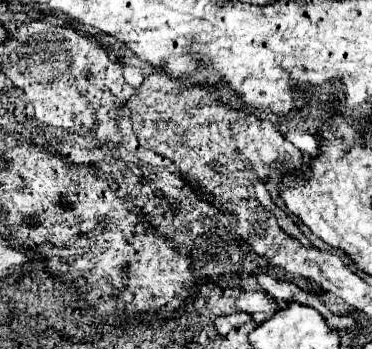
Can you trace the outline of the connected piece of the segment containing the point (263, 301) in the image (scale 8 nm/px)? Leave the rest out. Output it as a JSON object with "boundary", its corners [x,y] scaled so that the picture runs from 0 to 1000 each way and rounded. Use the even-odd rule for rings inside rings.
{"boundary":[[[688,834],[688,840],[656,840],[640,862],[634,862],[640,885],[672,903],[715,903],[731,908],[742,891],[753,891],[753,874],[720,851],[710,834]]]}

